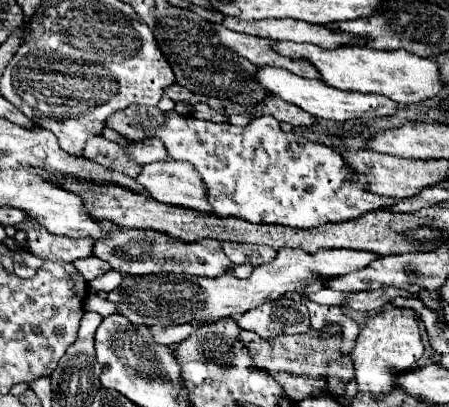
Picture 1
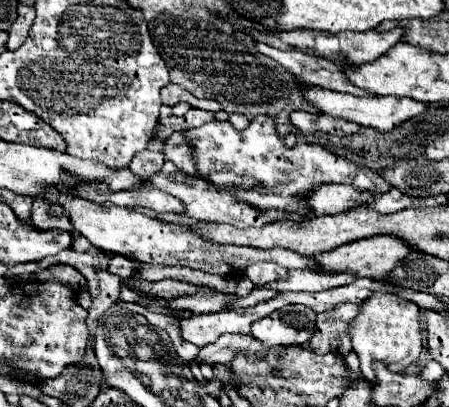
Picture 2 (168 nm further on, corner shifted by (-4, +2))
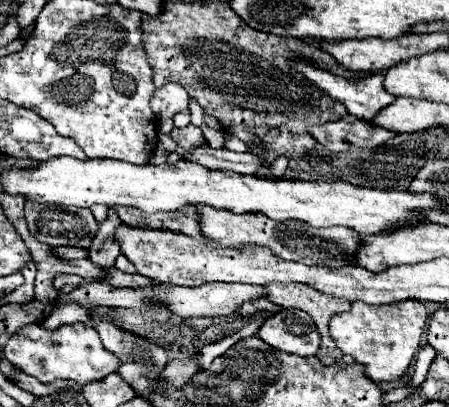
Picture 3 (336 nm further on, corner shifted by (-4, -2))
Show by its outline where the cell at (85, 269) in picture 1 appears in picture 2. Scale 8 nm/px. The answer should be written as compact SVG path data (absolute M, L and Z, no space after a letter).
M117 256L113 262L109 262L109 272L117 274L121 280L129 280L133 276L131 264L127 264L127 260L123 260L121 256Z

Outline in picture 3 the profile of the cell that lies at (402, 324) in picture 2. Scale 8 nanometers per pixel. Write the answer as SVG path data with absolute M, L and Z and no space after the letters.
M417 300L383 304L379 308L369 304L351 304L349 312L337 314L329 322L329 334L343 354L349 354L357 364L365 366L367 378L373 382L391 382L407 372L413 356L419 352L425 322L427 308Z

